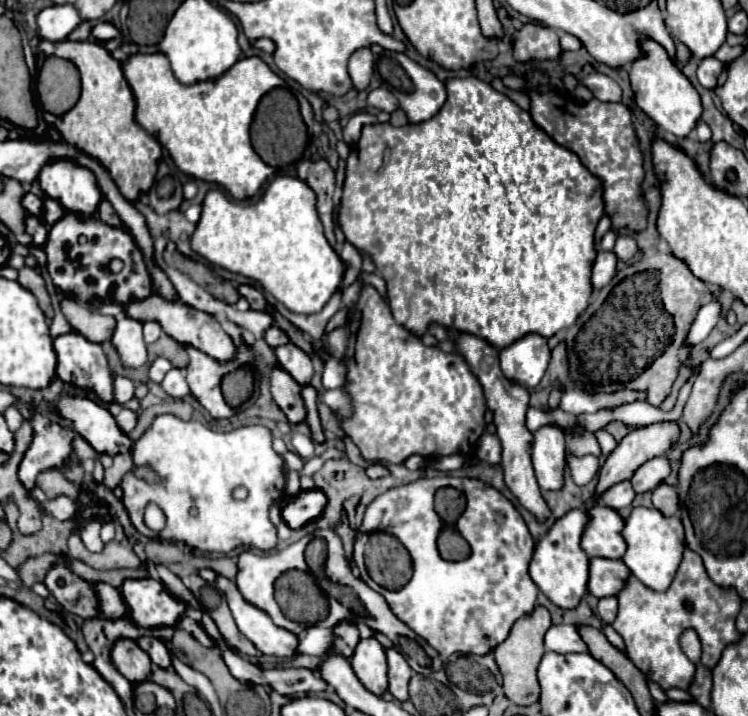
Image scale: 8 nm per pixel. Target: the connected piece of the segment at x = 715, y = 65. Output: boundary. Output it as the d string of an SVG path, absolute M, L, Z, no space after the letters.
M714 56L704 58L700 62L700 66L698 66L698 80L700 80L700 84L704 88L714 88L722 70L724 70L724 64L720 60L716 60Z

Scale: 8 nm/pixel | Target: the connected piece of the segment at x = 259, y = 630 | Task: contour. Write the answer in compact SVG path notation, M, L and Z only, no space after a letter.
M218 576L216 586L218 586L220 592L224 592L240 632L262 654L270 654L270 656L278 656L278 658L290 658L290 656L296 654L298 636L280 628L280 626L276 626L264 610L246 602L234 580Z

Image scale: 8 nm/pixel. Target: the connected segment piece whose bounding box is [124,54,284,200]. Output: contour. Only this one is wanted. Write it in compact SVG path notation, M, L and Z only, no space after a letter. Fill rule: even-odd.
M136 54L124 64L124 76L136 96L136 122L170 152L174 164L184 174L224 186L234 200L246 200L256 196L260 188L264 188L268 178L276 174L276 170L268 166L250 144L250 124L254 120L260 98L272 88L284 86L284 80L274 74L262 58L242 58L220 78L186 86L174 78L170 62L164 54Z

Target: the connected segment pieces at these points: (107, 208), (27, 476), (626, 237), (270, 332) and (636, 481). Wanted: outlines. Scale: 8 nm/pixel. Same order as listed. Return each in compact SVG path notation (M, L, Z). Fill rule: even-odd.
M104 198L104 200L100 202L100 206L98 206L98 218L100 218L102 222L110 224L110 226L122 226L118 214L114 214L114 208L110 206L110 202L108 202L106 198Z
M44 414L32 418L34 440L20 464L20 482L28 488L36 488L36 476L42 470L58 468L70 460L74 432L52 422Z
M628 232L618 234L616 246L614 246L614 252L616 252L618 260L624 260L624 262L632 260L632 256L636 254L636 250L638 250L638 244L636 244L636 238L632 234L628 234Z
M270 326L266 332L264 332L264 340L268 342L268 346L276 348L276 346L282 346L282 344L288 344L288 336L278 328L278 326Z
M658 456L658 458L652 458L648 462L644 462L630 478L630 484L634 486L634 490L638 494L642 492L648 492L652 490L654 486L658 486L658 482L662 482L666 476L670 474L670 466L668 466L668 460L666 456Z

